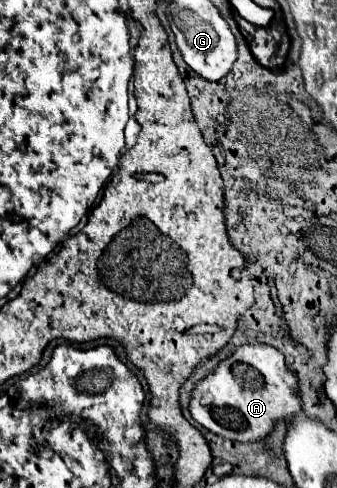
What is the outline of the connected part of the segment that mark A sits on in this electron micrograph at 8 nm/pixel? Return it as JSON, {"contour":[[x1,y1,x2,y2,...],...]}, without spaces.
{"contour":[[243,345,229,359,221,361,215,373,207,375,201,383,197,383,197,387,193,389,189,411,193,419,199,425,203,425,207,431,229,441,253,443,253,441,263,441,265,437,269,437,269,433,279,421,291,421,301,411,301,401,297,391,299,391,299,379,287,367,285,355,279,349,269,345]]}

